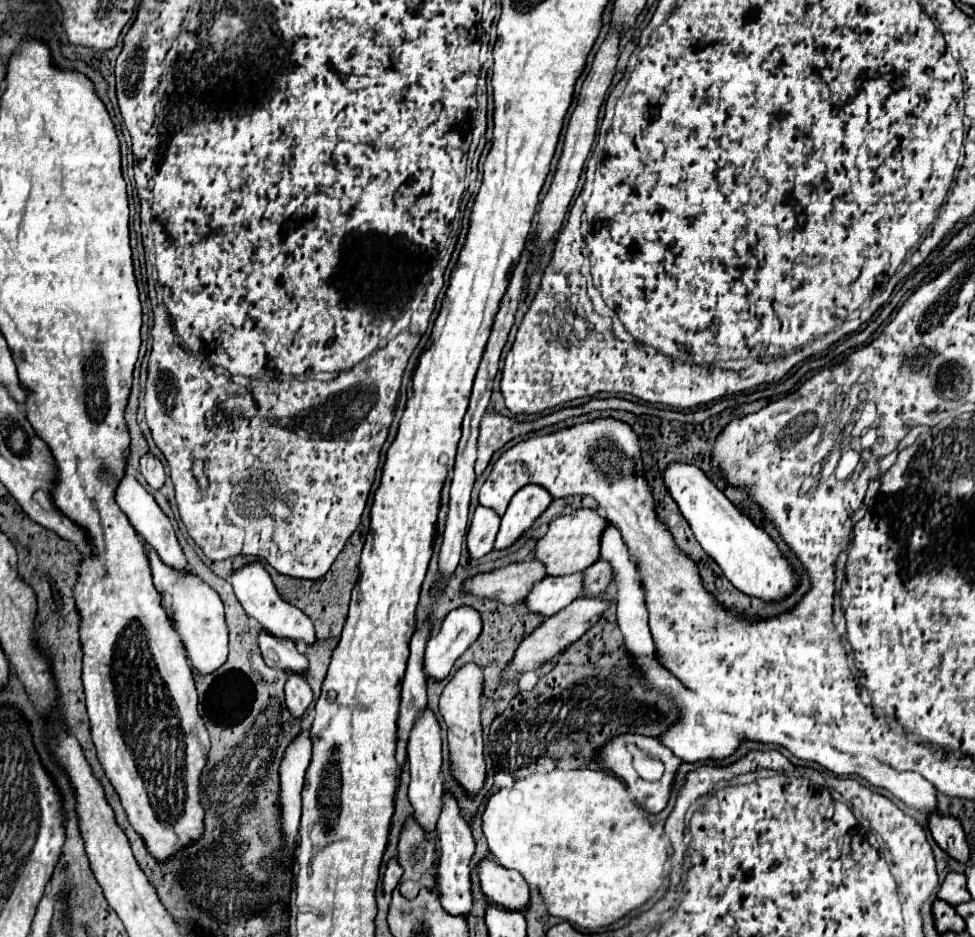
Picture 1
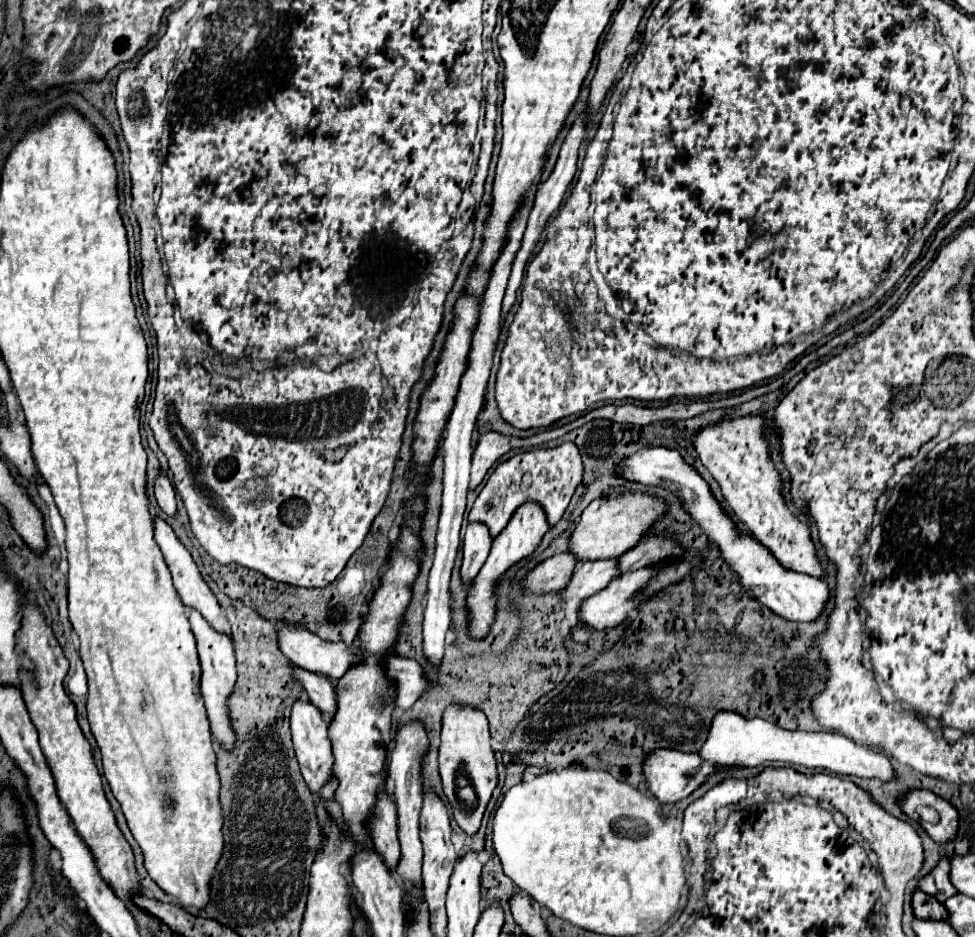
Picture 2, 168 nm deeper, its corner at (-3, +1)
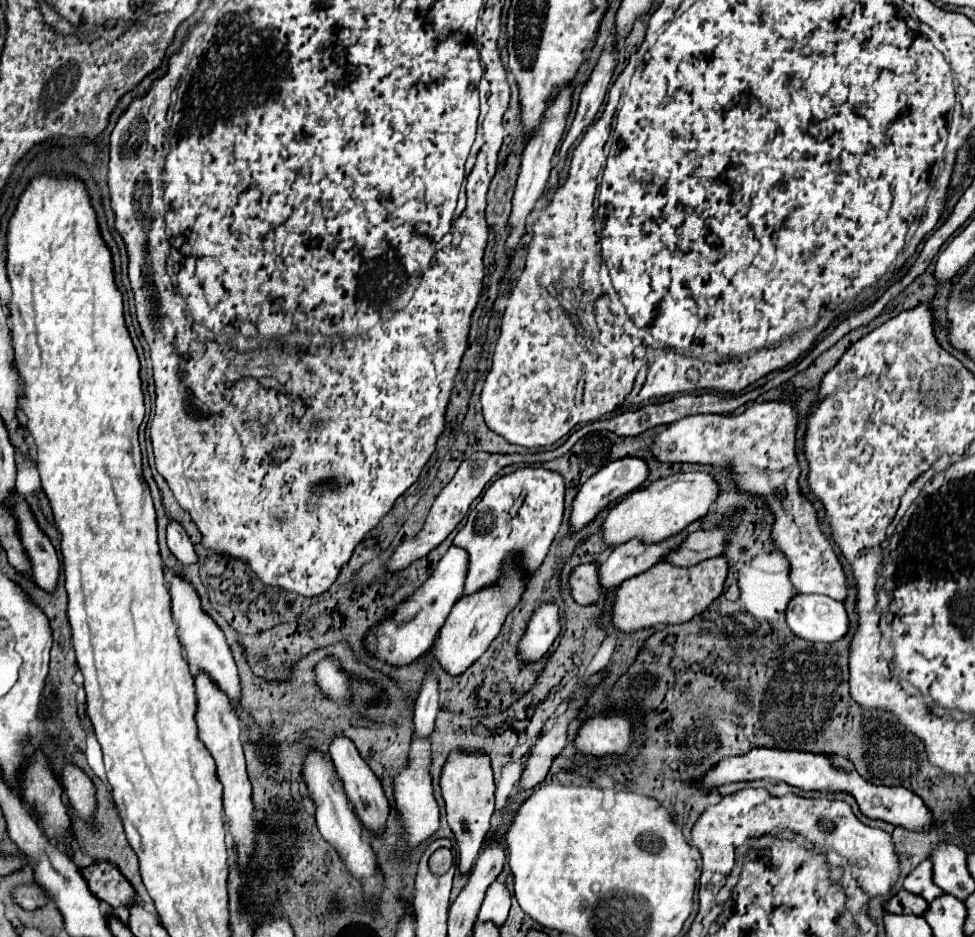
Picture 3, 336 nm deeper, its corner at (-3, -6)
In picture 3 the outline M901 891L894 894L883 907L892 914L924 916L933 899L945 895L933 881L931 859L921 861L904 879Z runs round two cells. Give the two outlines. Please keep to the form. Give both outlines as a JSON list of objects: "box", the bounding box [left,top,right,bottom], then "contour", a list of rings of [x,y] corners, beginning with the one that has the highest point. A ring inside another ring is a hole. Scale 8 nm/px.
[{"box":[903,858,945,904],"contour":[[[929,858],[921,861],[920,865],[917,865],[909,873],[906,879],[904,879],[903,888],[908,890],[909,893],[923,897],[928,904],[933,899],[945,895],[944,891],[938,888],[938,885],[933,881],[933,863]]]},{"box":[883,889,928,916],"contour":[[[901,889],[894,894],[883,907],[885,911],[892,914],[917,915],[924,916],[925,910],[928,909],[928,903],[923,897],[909,893],[908,890]]]}]

